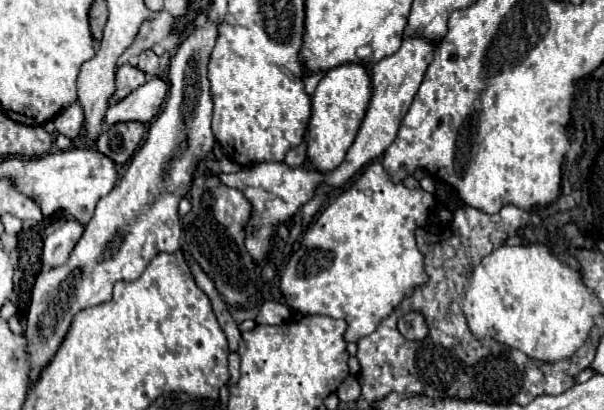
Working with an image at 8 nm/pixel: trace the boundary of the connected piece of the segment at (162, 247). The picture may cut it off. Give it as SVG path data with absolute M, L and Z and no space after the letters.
M206 20L204 26L196 28L176 50L176 54L170 60L170 92L166 98L166 104L162 112L156 116L148 130L148 138L142 144L142 148L134 154L130 166L124 170L122 178L118 184L112 188L112 192L102 198L96 206L96 212L92 220L86 224L84 234L76 248L72 250L70 258L66 264L40 272L32 290L32 302L28 310L28 324L26 324L26 338L28 338L28 352L30 352L30 378L36 380L40 370L50 362L54 352L58 350L62 338L66 336L70 322L76 312L110 302L112 298L112 286L118 280L132 282L142 274L142 270L148 266L150 258L154 254L166 252L178 252L180 250L180 216L178 216L178 202L188 194L188 188L192 184L194 170L198 162L208 156L216 144L216 138L210 130L210 120L212 120L212 100L210 100L210 84L206 78L206 66L208 66L208 56L214 48L216 42L216 26Z

